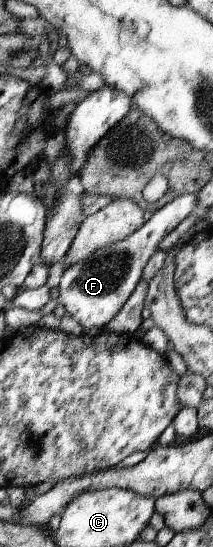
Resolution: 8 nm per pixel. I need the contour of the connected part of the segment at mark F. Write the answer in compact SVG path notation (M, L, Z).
M183 193L162 209L156 210L153 217L131 237L123 239L115 247L99 249L83 264L65 268L58 286L59 298L56 302L85 330L103 327L105 323L109 323L133 296L144 273L143 269L155 255L155 251L159 250L159 243L191 214L197 205L197 193Z

